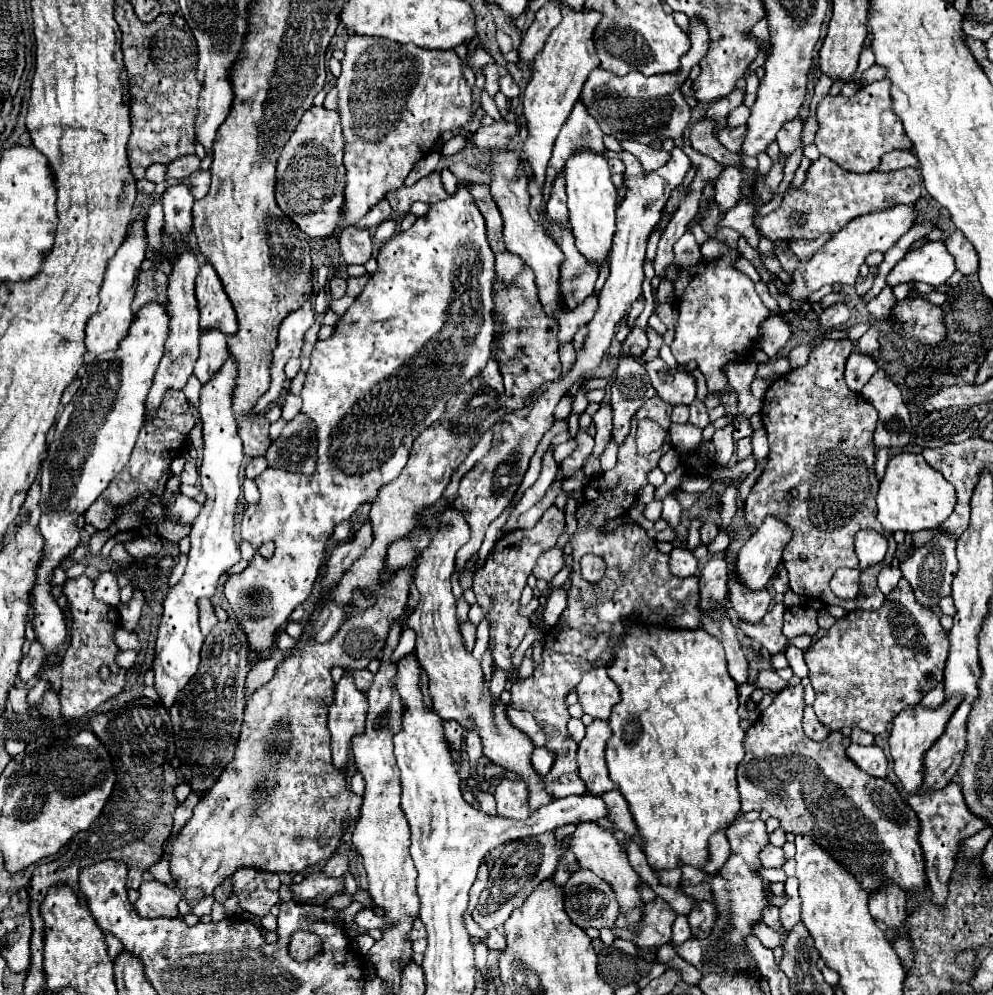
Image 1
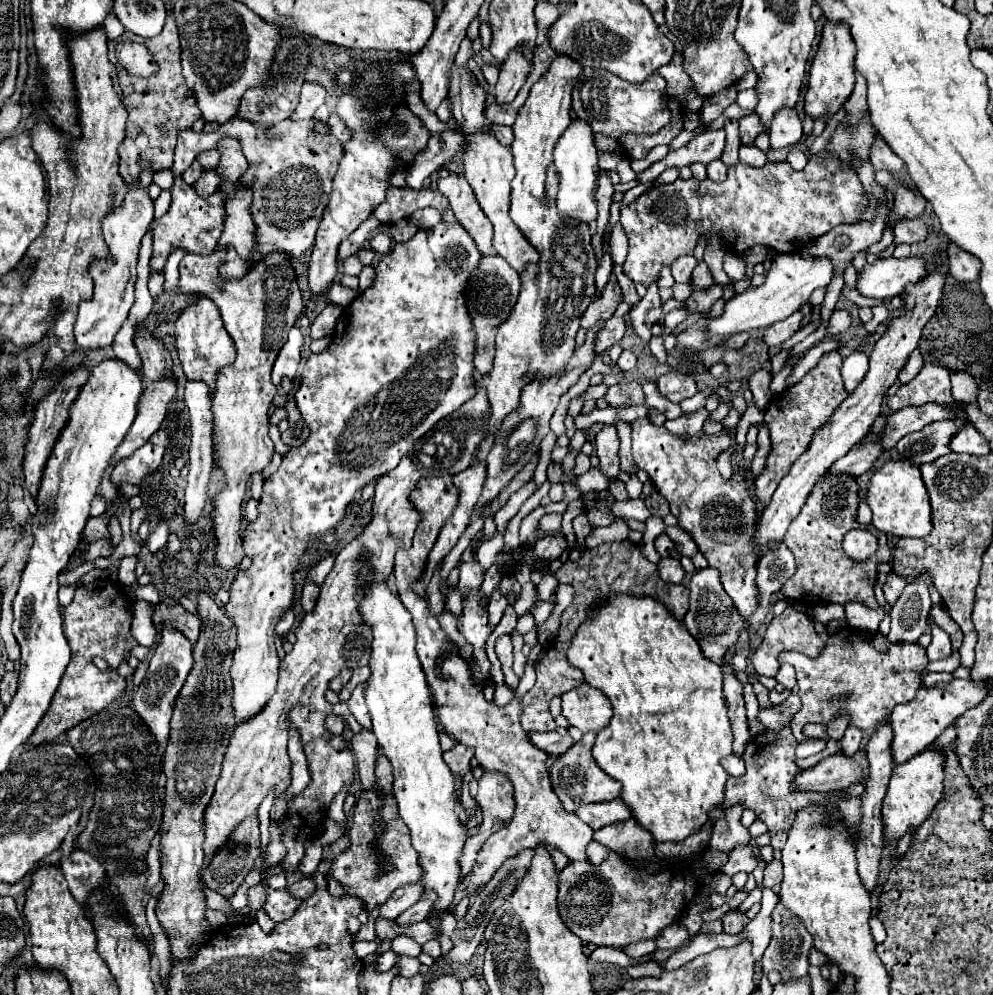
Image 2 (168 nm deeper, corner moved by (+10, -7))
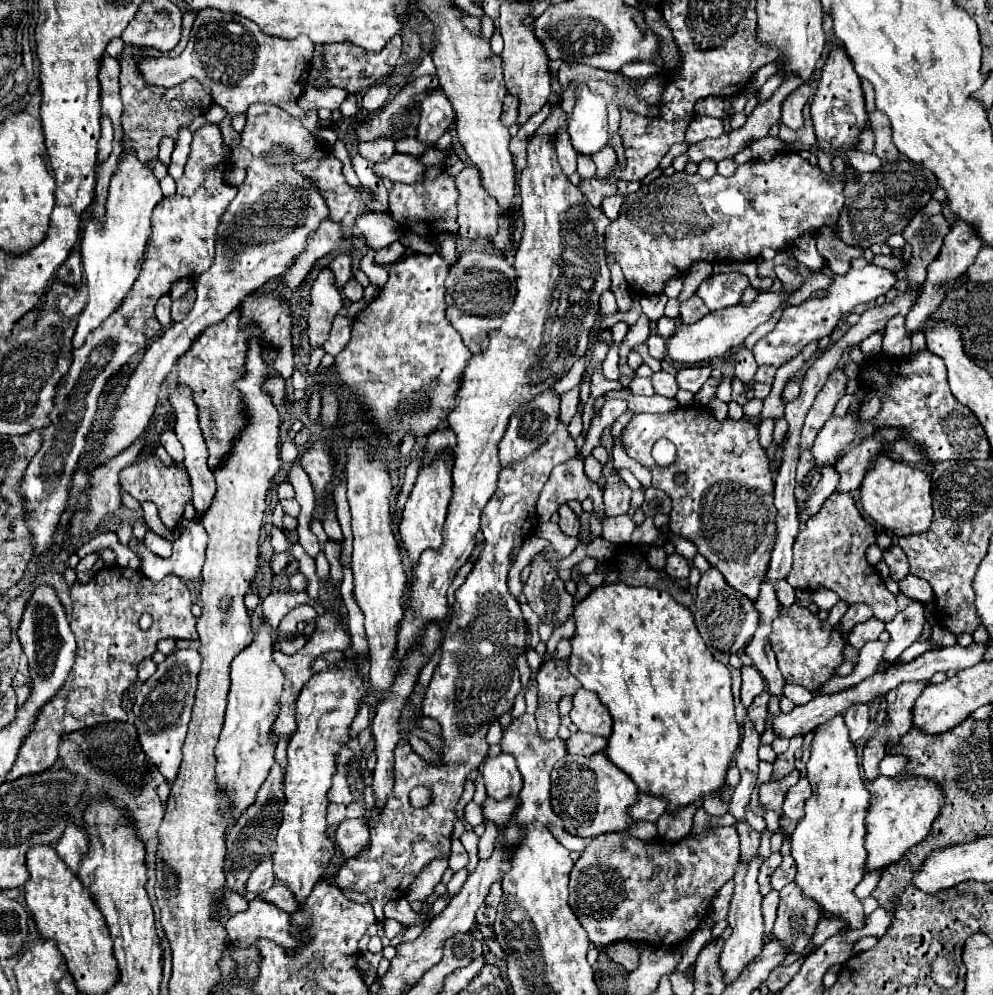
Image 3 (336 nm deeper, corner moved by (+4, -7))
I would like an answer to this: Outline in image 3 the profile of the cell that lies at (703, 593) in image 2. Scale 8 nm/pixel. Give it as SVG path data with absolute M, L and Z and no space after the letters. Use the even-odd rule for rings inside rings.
M710 568L702 574L698 582L698 596L694 602L694 622L706 646L714 652L716 660L728 666L730 654L740 652L754 636L758 626L758 612L752 600L748 600L744 594L738 594L738 590L730 588L722 578L722 574Z

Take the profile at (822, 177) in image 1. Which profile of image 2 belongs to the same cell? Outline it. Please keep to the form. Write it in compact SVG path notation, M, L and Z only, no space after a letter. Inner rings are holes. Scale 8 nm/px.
M832 152L814 154L804 170L794 170L788 162L766 162L762 168L738 162L728 168L726 182L678 178L670 184L650 186L632 204L622 206L620 224L630 244L622 270L632 282L650 286L658 280L662 266L692 254L702 238L712 236L720 236L740 256L752 246L800 254L802 246L832 228L854 224L864 206L864 186L858 174Z

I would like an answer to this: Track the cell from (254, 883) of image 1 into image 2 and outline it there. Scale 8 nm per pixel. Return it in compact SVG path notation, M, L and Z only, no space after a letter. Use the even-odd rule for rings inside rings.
M260 882L260 884L256 884L256 886L252 886L250 890L248 890L248 906L252 908L252 910L260 910L260 906L262 906L262 902L264 902L264 890L266 890L266 886Z

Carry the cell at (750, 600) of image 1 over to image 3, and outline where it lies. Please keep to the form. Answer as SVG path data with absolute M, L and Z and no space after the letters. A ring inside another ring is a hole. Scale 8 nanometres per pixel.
M690 406L690 408L678 408L668 414L636 414L624 428L622 442L626 446L628 456L632 456L634 460L652 470L652 488L660 488L672 498L670 532L686 540L692 540L698 552L714 568L722 572L722 576L734 590L746 594L750 600L756 600L760 584L768 570L776 534L774 526L776 508L772 504L774 480L766 450L762 450L758 444L758 428L748 418L742 418L738 422L726 418L724 422L718 422L708 412L708 408ZM658 438L666 438L676 446L676 460L666 468L660 468L650 454ZM680 472L686 476L686 482L682 486L676 484L676 476Z

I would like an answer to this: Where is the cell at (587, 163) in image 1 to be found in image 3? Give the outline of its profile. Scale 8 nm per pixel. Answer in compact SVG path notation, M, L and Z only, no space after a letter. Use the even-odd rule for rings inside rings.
M580 86L578 104L568 124L568 136L580 156L594 156L608 142L606 100Z

